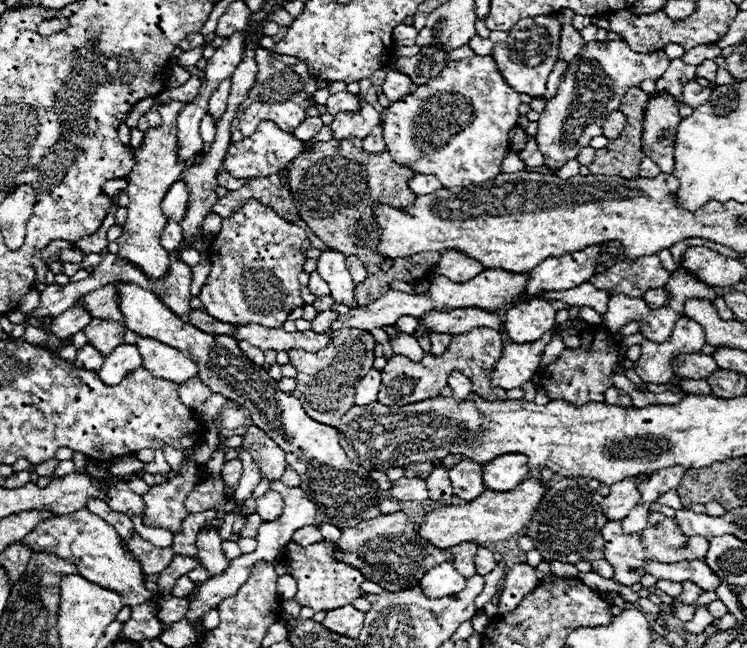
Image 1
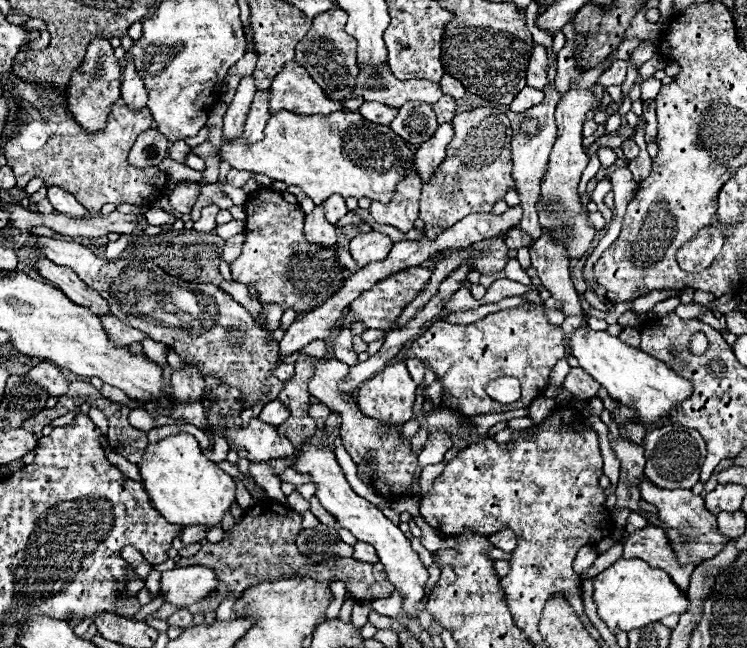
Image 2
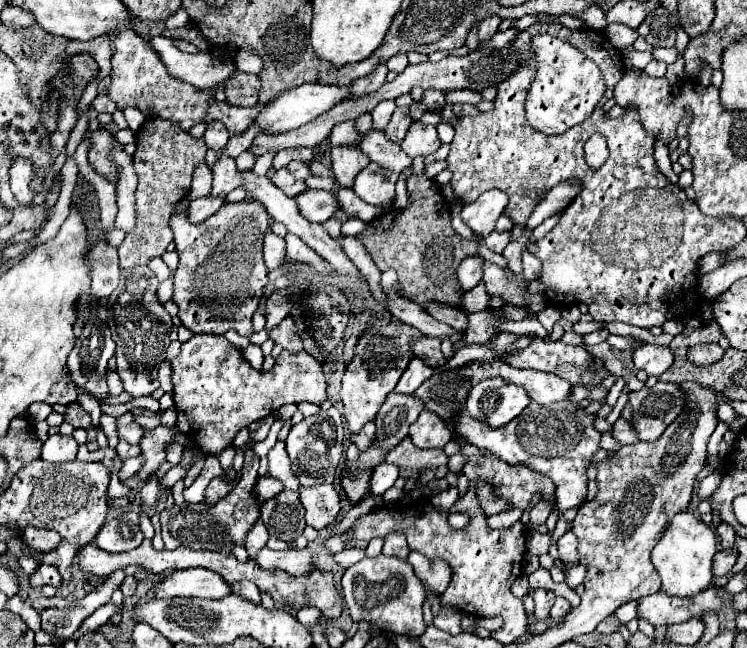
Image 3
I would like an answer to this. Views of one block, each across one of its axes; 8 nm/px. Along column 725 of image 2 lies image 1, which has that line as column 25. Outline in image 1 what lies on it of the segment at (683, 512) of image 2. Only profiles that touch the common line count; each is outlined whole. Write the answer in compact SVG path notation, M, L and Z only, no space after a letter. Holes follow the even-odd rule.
M82 508L66 516L54 516L54 518L42 520L34 528L34 532L26 534L16 544L26 544L30 546L32 552L52 552L58 558L70 560L72 564L78 566L78 572L86 580L92 580L104 588L118 590L120 596L124 598L124 606L132 608L152 598L152 592L144 588L146 574L142 572L138 560L132 554L124 554L118 532L100 516L92 514L88 508Z

